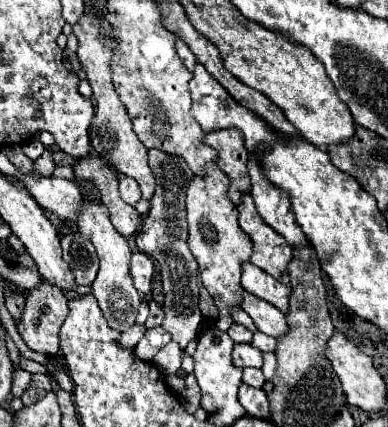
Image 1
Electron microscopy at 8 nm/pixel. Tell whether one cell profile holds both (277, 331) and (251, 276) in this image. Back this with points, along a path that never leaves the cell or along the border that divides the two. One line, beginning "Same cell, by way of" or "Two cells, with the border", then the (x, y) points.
Two cells, with the border (243, 290), (255, 295), (259, 300), (267, 301), (285, 314)

